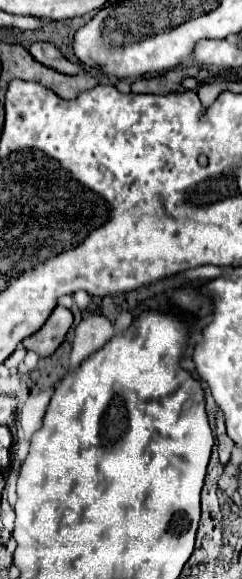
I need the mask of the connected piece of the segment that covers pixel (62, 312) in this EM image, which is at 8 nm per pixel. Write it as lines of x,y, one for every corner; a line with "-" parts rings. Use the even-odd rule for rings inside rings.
57,306
49,320
43,324
43,328
23,340
23,346
27,350
37,352
39,356
51,356
65,340
65,334
71,328
71,324
73,314
65,306

